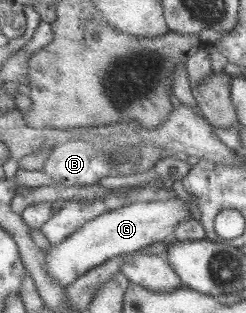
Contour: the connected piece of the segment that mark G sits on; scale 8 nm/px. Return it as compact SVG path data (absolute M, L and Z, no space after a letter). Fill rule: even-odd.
M178 197L164 199L164 201L138 201L138 203L104 213L88 221L70 238L66 238L58 245L52 245L47 250L48 273L62 287L67 288L90 269L104 265L106 261L118 255L149 249L154 243L172 237L178 223L182 223L188 217L190 217L188 204Z

